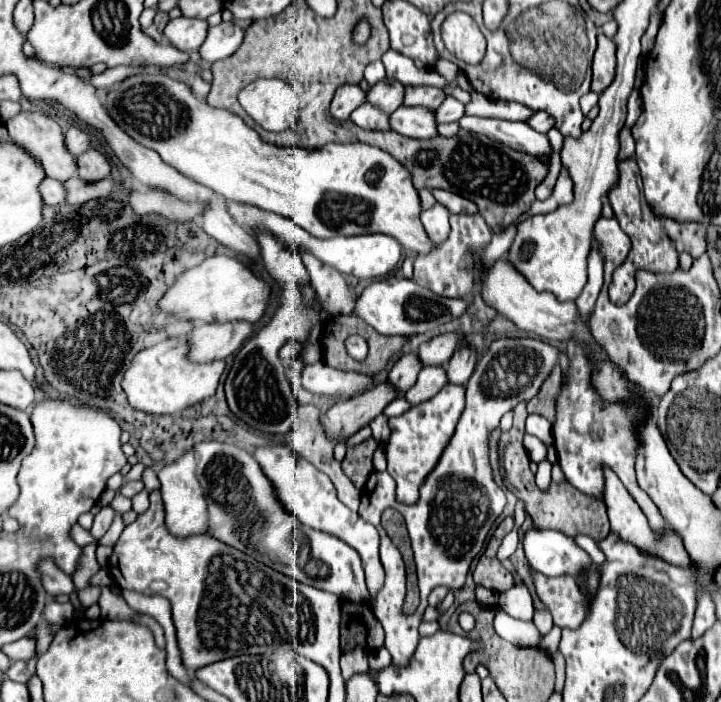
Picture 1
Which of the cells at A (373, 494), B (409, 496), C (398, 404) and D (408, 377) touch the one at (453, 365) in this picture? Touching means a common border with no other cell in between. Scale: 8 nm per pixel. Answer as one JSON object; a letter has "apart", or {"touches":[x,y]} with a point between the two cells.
{"A":{"touches":[472,373]},"B":{"touches":[455,384]},"C":"apart","D":"apart"}

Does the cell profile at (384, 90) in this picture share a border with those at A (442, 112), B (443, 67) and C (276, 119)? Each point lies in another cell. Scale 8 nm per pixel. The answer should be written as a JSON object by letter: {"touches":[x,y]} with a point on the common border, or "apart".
{"A":"apart","B":"apart","C":"apart"}

